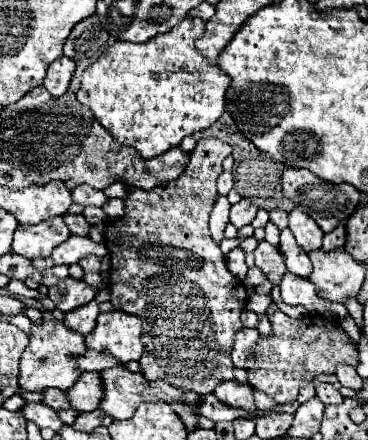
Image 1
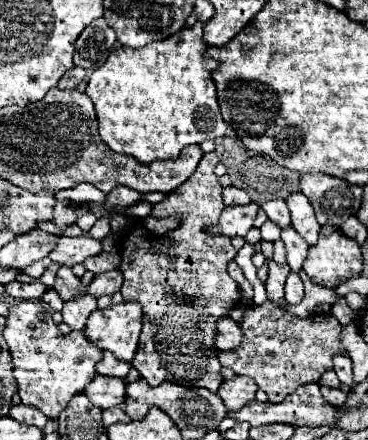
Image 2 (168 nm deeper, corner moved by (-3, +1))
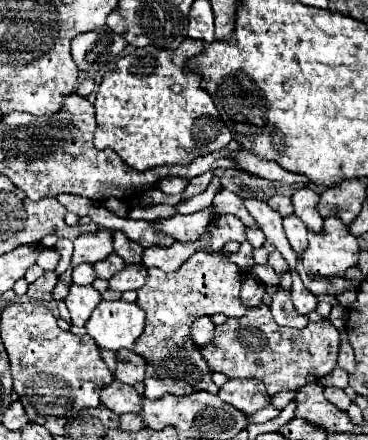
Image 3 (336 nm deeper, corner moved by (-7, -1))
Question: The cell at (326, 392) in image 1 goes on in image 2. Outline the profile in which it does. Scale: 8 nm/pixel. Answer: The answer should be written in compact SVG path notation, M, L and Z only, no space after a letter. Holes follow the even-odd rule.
M321 386L321 392L323 392L323 396L327 398L327 402L329 402L329 404L335 404L335 406L343 406L343 404L345 404L347 394L345 394L343 390L329 388L329 386Z

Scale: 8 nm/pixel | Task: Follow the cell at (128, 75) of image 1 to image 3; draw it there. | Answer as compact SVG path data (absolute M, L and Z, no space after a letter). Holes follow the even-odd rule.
M155 46L135 48L131 54L121 58L115 68L103 76L97 90L95 148L113 148L119 158L135 170L149 170L161 164L191 164L199 156L225 148L233 140L233 134L227 130L227 126L223 126L211 96L199 86L201 78L193 72L183 72L185 62L187 52L159 50Z

